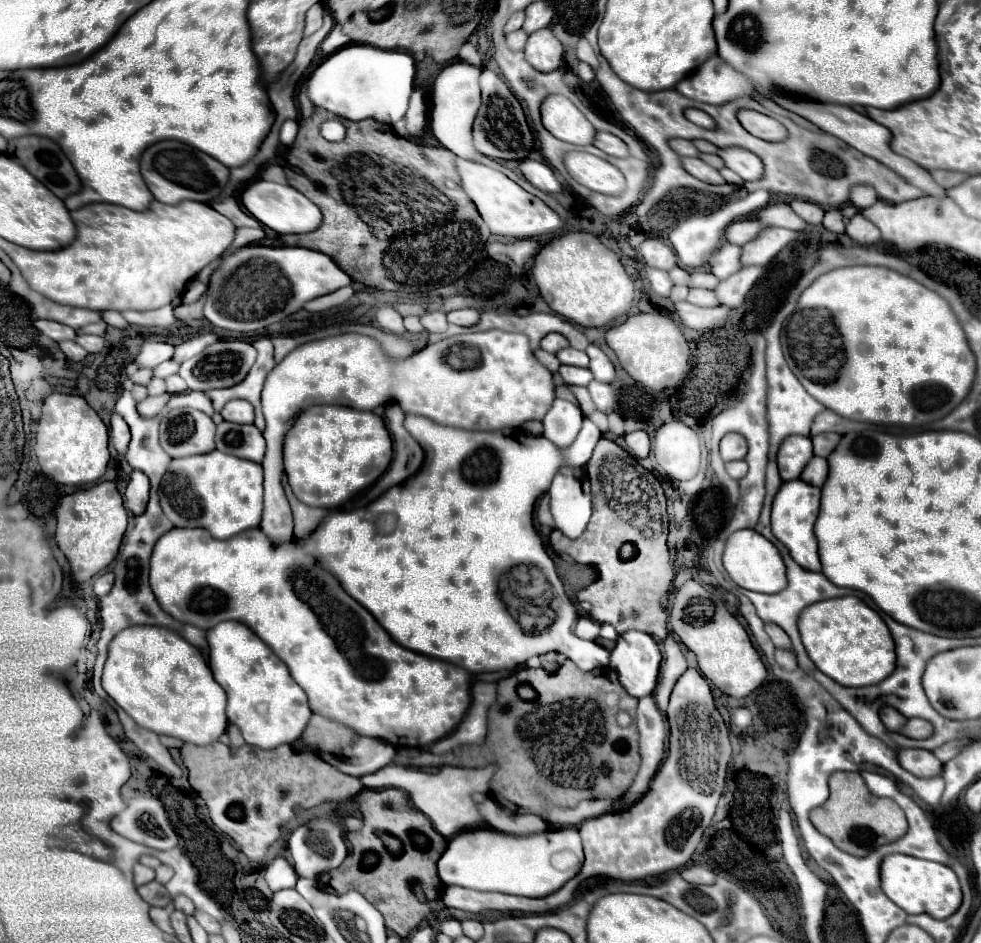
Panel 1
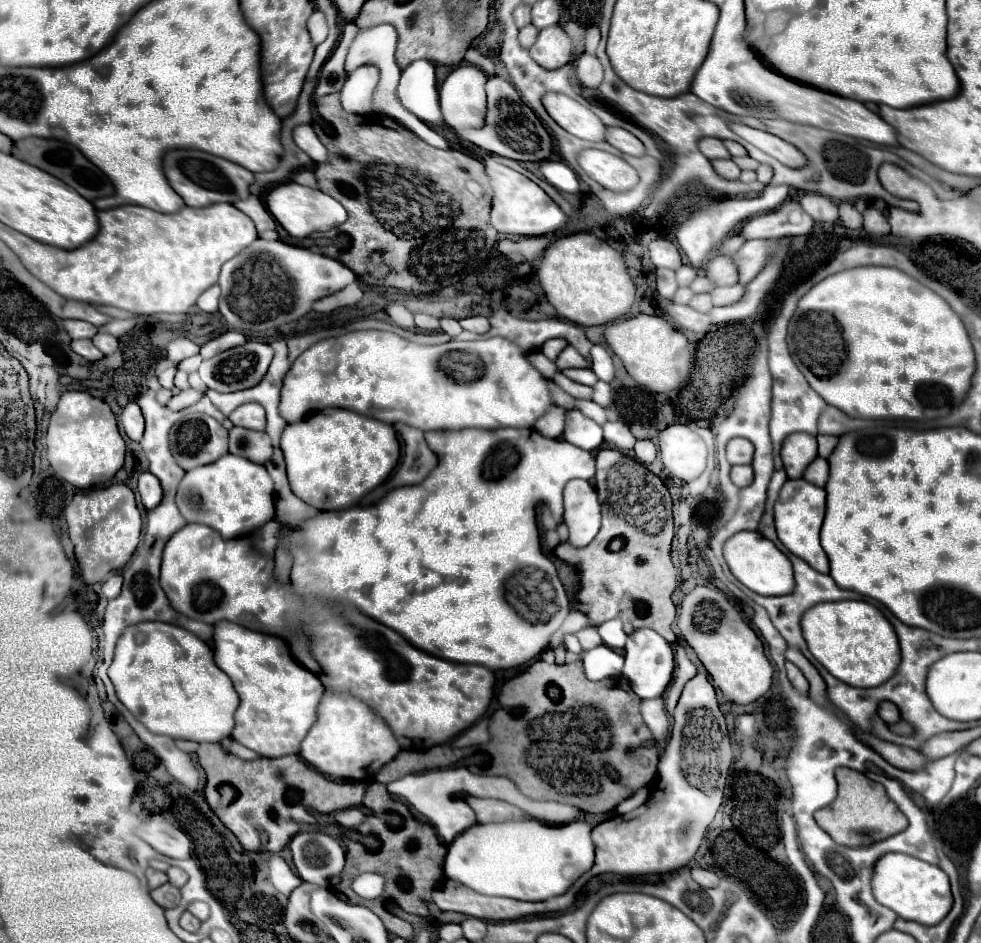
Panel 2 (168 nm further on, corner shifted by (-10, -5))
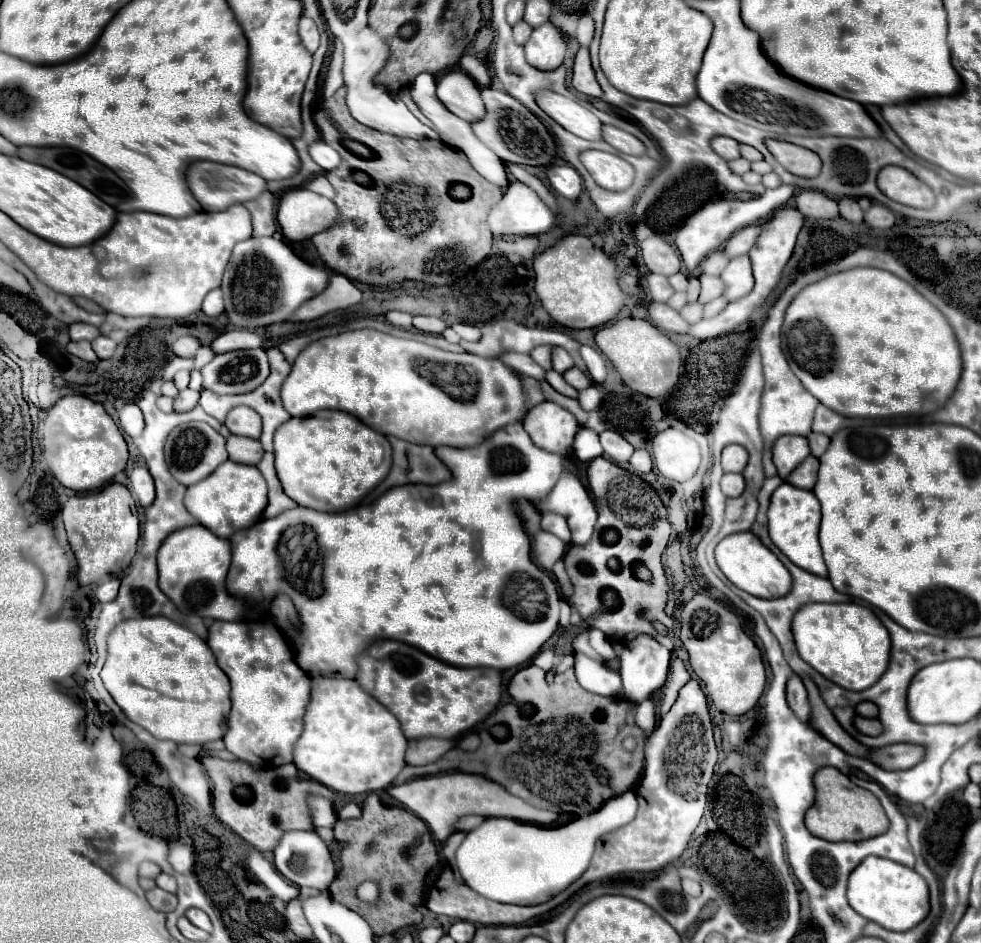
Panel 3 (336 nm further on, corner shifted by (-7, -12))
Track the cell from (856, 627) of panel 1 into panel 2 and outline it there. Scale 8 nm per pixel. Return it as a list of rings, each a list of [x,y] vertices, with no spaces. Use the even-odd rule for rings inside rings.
[[[862,600],[822,602],[802,614],[802,632],[810,654],[838,680],[856,688],[884,684],[900,664],[900,646],[884,614]]]

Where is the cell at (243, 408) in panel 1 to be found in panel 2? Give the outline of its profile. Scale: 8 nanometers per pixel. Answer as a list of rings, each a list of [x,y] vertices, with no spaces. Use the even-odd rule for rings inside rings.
[[[256,402],[238,406],[228,418],[232,420],[234,426],[242,426],[242,428],[250,428],[250,430],[264,430],[266,428],[264,408]],[[260,424],[264,424],[264,426],[260,426]]]

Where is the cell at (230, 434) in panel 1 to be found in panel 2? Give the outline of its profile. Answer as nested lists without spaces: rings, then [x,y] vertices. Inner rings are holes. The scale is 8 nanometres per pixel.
[[[234,426],[230,430],[230,452],[236,456],[244,456],[256,464],[264,464],[272,456],[272,444],[266,432]]]

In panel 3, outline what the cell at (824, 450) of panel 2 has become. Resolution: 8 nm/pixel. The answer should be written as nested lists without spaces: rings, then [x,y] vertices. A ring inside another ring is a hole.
[[[811,433],[807,439],[809,439],[809,447],[811,447],[813,457],[821,457],[821,453],[825,453],[825,449],[829,447],[829,437],[827,435]]]

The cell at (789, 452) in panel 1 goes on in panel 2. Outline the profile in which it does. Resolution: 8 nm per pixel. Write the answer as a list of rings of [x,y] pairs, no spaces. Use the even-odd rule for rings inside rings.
[[[796,432],[790,434],[782,444],[782,462],[788,478],[802,478],[802,472],[818,456],[816,452],[816,438],[812,434]]]

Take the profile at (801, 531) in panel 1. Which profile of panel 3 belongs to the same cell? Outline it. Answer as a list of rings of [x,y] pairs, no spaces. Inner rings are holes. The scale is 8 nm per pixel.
[[[783,483],[779,489],[775,489],[769,505],[769,535],[771,541],[779,547],[783,555],[787,555],[797,567],[827,577],[827,567],[823,563],[821,547],[819,547],[819,525],[821,525],[821,507],[813,491],[797,489],[789,483]]]

